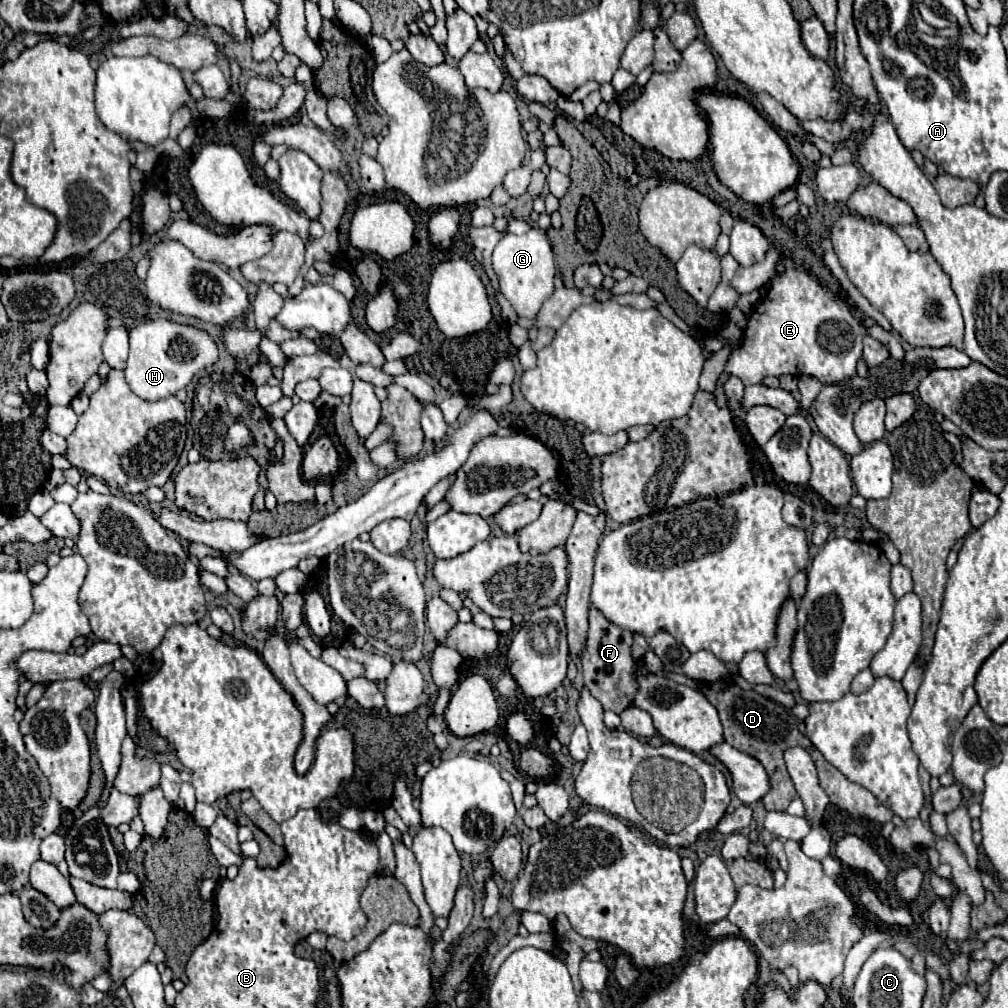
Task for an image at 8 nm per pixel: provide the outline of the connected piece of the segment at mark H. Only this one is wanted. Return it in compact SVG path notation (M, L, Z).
M170 320L142 322L129 330L129 353L124 374L134 394L144 400L160 400L184 388L194 374L212 366L218 358L216 342L198 328L180 326Z

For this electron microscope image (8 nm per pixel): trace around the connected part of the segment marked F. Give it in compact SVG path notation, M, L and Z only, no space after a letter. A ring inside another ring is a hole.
M590 608L590 630L582 656L582 674L584 686L604 706L604 710L620 714L622 710L632 706L632 694L636 694L634 666L636 662L632 660L632 632L620 630L616 624L608 622L596 608Z

